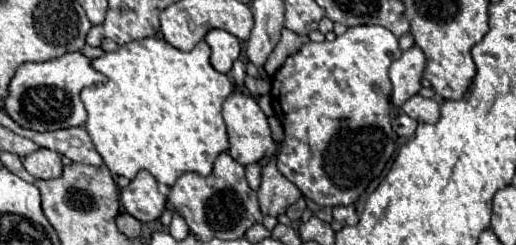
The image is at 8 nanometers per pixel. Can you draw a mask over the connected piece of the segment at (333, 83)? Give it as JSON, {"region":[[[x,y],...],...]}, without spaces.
{"region":[[[359,25],[349,27],[335,41],[307,41],[295,55],[289,55],[271,77],[271,103],[285,129],[285,139],[277,155],[277,169],[317,205],[353,205],[391,159],[395,141],[391,129],[393,89],[389,67],[397,57],[401,57],[399,41],[389,29],[381,25]]]}

